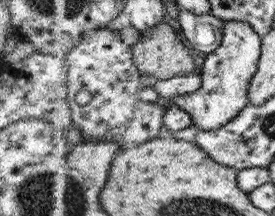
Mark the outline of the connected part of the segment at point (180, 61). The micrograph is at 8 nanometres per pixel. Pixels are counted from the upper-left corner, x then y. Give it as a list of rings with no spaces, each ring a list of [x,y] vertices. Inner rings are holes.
[[[166,21],[150,29],[148,33],[144,33],[140,41],[132,46],[132,54],[143,73],[160,80],[196,72],[196,58],[188,50],[188,46],[180,40],[180,34],[176,32],[176,28],[172,24],[166,24]]]

